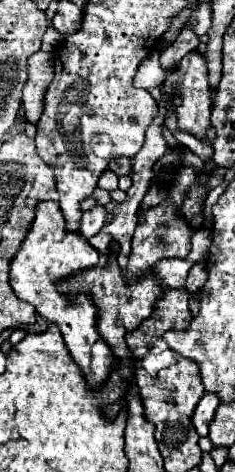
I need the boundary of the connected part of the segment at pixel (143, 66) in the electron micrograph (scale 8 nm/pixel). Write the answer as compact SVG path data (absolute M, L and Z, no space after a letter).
M151 52L139 64L137 74L133 78L133 86L143 88L143 90L149 90L149 88L161 86L163 80L165 80L165 76L163 76L163 68L159 66L159 52Z

